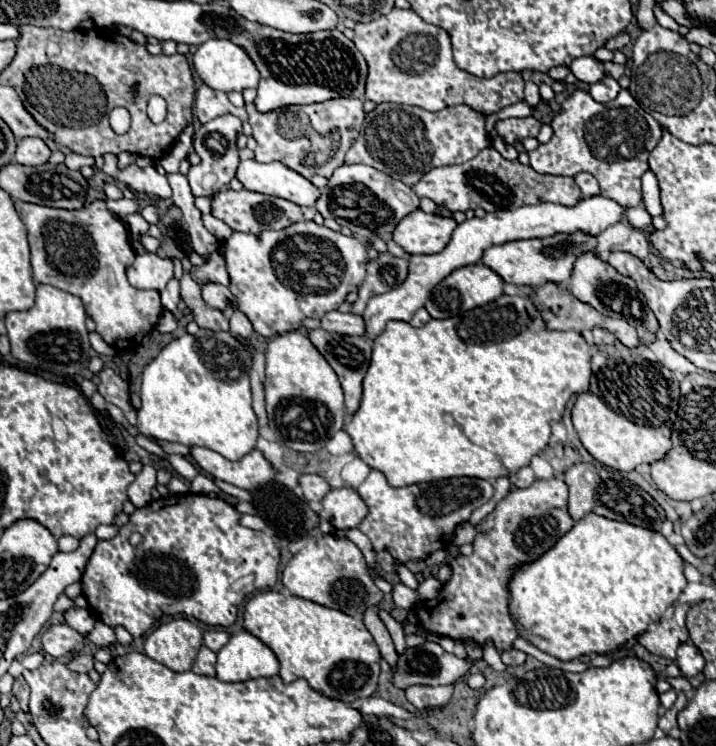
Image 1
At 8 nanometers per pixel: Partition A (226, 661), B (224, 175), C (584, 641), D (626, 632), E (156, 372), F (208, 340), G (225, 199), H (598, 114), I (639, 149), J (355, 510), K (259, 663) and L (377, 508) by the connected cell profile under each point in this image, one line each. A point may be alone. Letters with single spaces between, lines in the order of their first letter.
A K
B
C D
E F
G
H I
J
L

